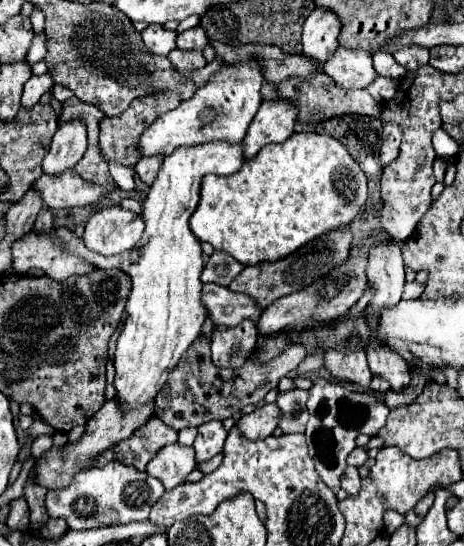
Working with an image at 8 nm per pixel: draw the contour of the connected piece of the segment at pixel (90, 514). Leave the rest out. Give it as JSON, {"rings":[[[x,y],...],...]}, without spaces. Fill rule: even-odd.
{"rings":[[[111,460],[103,468],[87,468],[77,472],[69,486],[61,490],[49,490],[45,508],[49,516],[65,518],[71,530],[101,528],[111,524],[143,522],[149,516],[151,506],[163,496],[165,488],[153,476],[125,466],[119,460]]]}

